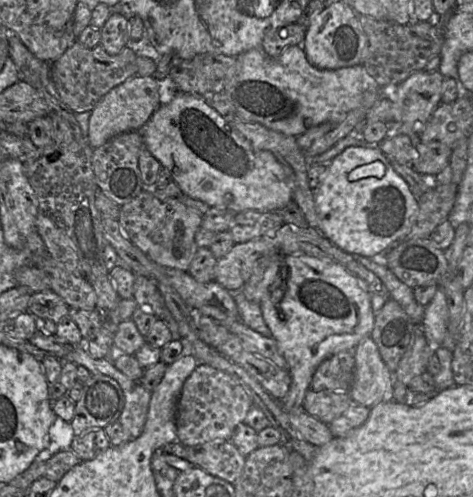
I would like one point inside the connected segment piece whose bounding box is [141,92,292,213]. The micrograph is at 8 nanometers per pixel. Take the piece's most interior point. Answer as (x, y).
(211, 161)

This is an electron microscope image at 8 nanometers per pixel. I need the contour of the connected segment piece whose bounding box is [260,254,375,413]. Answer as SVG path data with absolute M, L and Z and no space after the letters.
M306 254L287 255L284 263L288 272L286 282L281 282L281 285L274 289L270 300L263 300L260 303L260 309L280 354L289 366L289 374L292 379L290 389L286 396L279 400L281 409L288 413L303 406L312 377L322 361L341 351L356 348L363 338L371 337L375 314L371 307L372 295L367 291L365 284L340 264Z

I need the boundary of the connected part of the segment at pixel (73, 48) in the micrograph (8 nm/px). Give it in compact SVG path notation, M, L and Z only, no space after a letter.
M76 40L61 57L50 63L50 75L61 100L73 113L91 112L109 91L137 75L136 58L136 52L126 46L119 54L110 55L100 44L87 48Z

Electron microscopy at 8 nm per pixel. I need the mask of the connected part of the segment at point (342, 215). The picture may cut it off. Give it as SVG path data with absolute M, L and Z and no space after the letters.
M378 145L350 146L334 157L314 190L318 230L342 250L372 258L398 244L411 229L418 202Z

